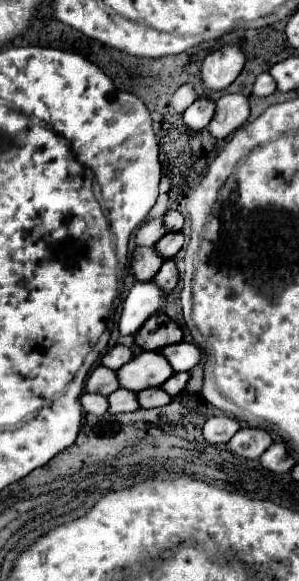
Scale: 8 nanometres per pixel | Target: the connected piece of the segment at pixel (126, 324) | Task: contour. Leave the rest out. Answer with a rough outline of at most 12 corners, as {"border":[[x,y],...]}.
{"border":[[153,281],[135,283],[119,317],[121,335],[137,333],[165,309]]}

